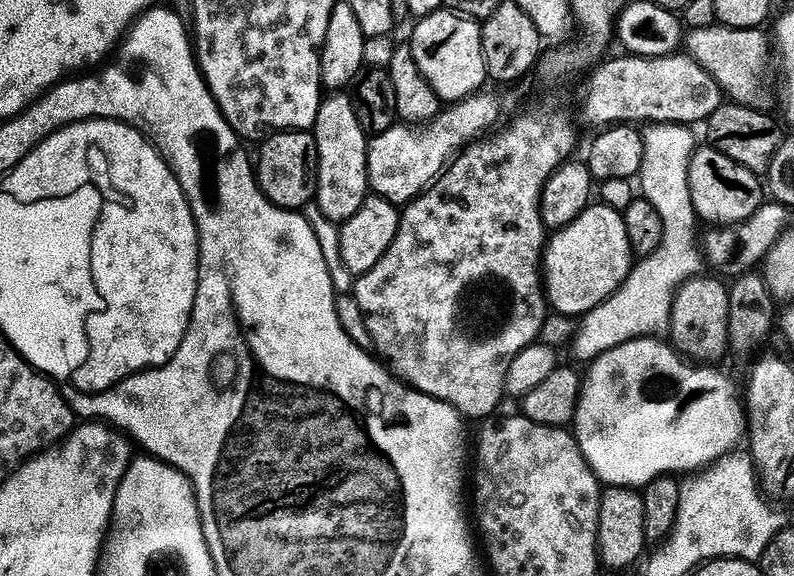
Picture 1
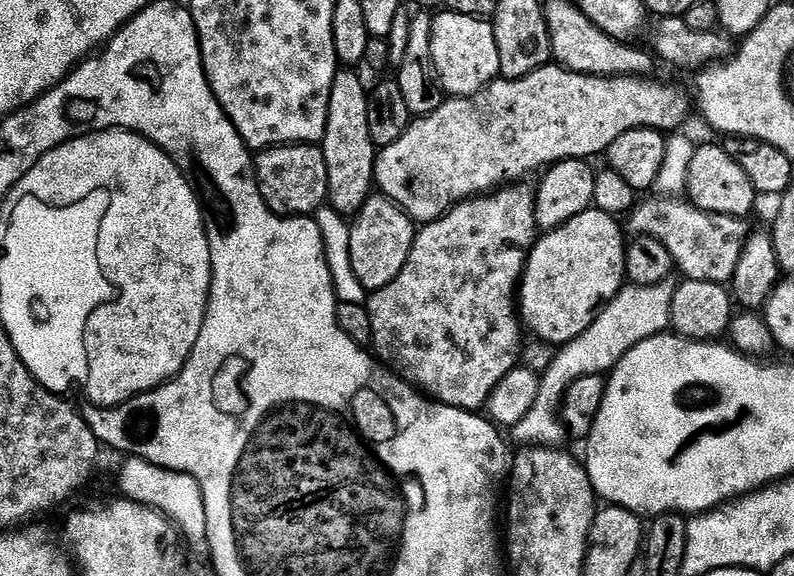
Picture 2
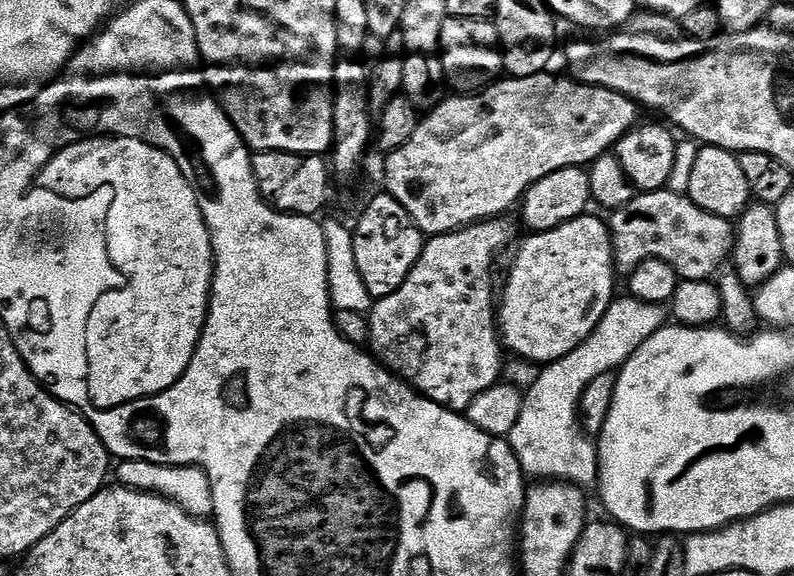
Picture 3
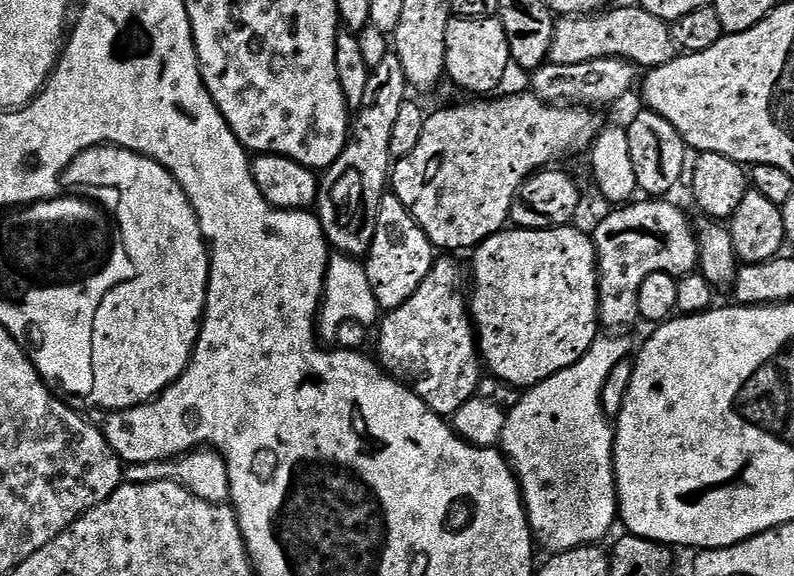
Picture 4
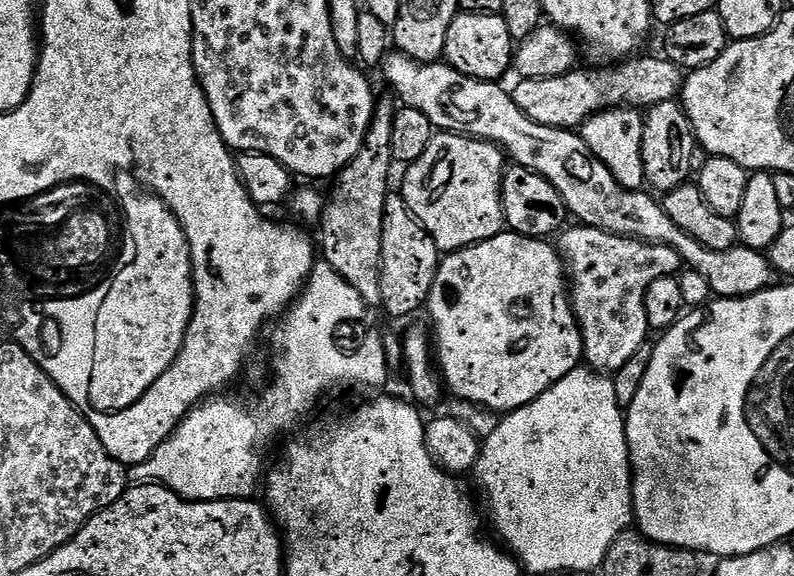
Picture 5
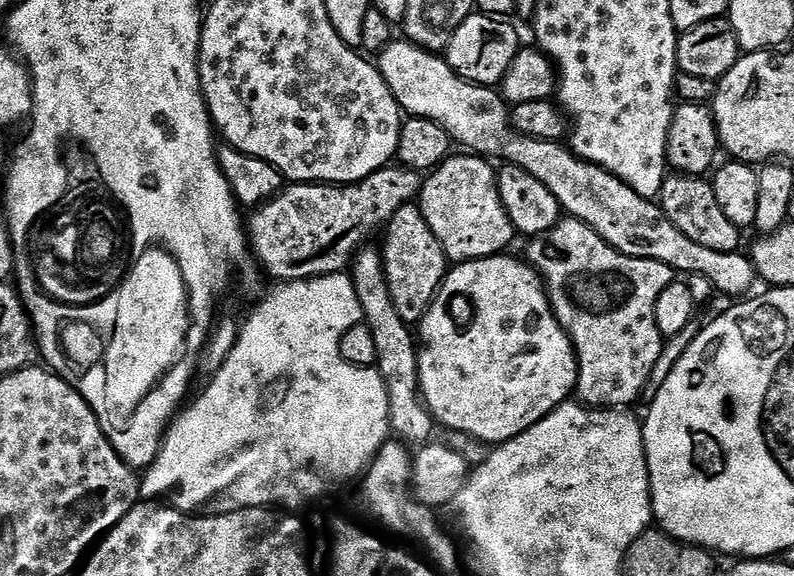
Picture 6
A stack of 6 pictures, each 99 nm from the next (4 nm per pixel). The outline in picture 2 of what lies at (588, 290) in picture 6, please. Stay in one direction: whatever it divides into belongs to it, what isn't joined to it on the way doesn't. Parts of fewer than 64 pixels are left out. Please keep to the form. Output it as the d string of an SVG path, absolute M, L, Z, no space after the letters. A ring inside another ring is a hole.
M655 198L656 200L641 199L633 207L630 213L633 233L658 238L662 246L672 255L673 265L684 271L683 275L689 280L716 280L718 275L717 264L728 249L743 247L750 234L748 220L739 216L727 216L726 214L714 214L701 208L684 198Z

